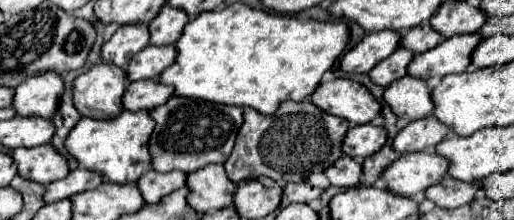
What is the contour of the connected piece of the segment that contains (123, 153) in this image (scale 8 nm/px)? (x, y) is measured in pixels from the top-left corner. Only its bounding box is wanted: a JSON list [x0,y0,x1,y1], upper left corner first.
[66,112,154,184]

